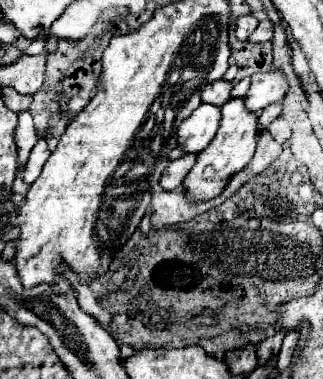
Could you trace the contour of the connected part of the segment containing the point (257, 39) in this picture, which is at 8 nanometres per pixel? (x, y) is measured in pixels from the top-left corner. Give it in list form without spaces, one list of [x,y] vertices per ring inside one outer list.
[[[264,19],[262,23],[258,23],[256,31],[248,37],[248,41],[252,41],[252,43],[264,43],[264,41],[270,41],[272,39],[272,33],[274,33],[272,21],[270,19]]]

